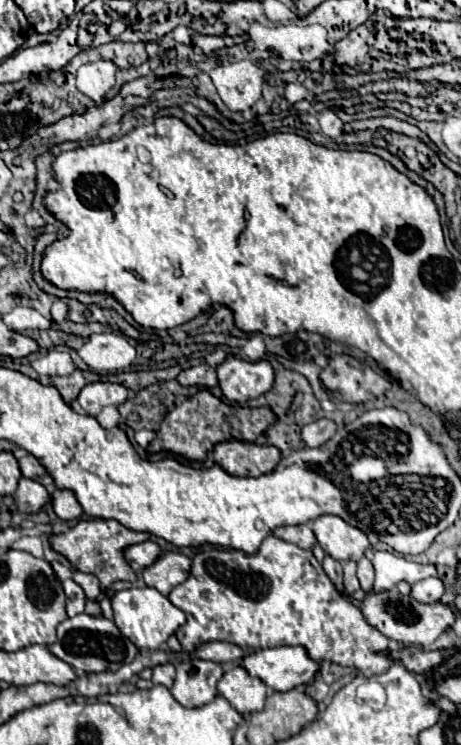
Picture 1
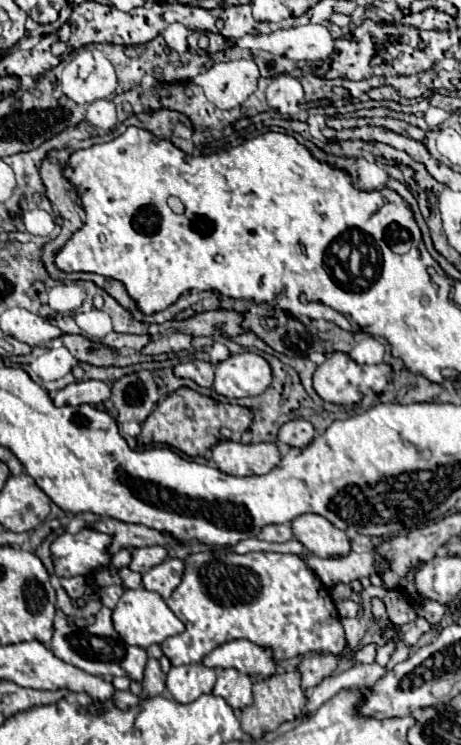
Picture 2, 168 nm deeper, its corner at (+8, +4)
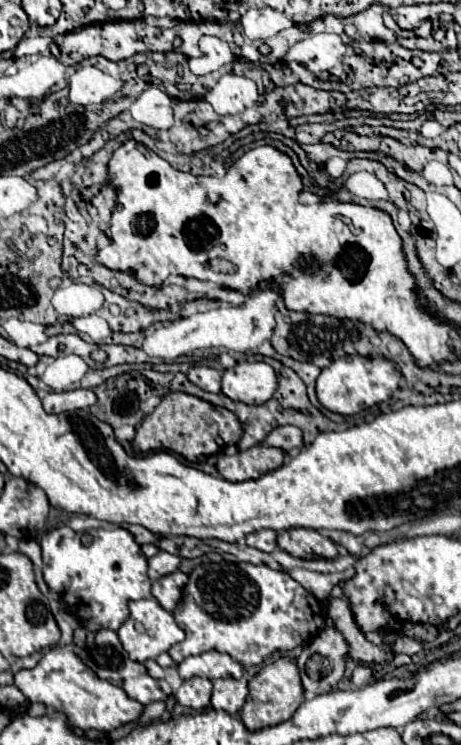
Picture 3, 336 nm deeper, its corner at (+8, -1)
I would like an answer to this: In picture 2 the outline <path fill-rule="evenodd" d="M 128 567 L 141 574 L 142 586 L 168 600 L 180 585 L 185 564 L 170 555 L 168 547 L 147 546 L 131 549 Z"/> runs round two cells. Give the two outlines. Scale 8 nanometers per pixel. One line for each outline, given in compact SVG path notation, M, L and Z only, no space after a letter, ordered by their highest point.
M147 546L131 549L131 561L128 567L136 573L144 574L155 565L169 558L170 552L165 546Z
M170 555L162 563L141 574L142 586L168 600L180 585L184 569L184 561Z

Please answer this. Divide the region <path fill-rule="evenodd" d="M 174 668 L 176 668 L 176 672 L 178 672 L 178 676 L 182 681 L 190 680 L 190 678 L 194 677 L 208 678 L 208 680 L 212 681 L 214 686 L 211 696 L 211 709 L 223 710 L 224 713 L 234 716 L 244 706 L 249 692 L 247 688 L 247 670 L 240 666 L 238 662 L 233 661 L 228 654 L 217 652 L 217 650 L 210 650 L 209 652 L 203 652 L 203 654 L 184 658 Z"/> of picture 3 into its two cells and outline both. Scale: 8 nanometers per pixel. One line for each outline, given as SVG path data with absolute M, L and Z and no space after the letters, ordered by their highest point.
M217 650L184 658L174 668L182 681L194 677L208 678L212 681L223 678L239 679L247 676L247 670L243 666L233 661L228 654L217 652Z
M248 676L234 679L223 678L212 680L213 692L211 696L211 709L223 710L224 713L232 716L244 706L245 699L249 692L247 688Z

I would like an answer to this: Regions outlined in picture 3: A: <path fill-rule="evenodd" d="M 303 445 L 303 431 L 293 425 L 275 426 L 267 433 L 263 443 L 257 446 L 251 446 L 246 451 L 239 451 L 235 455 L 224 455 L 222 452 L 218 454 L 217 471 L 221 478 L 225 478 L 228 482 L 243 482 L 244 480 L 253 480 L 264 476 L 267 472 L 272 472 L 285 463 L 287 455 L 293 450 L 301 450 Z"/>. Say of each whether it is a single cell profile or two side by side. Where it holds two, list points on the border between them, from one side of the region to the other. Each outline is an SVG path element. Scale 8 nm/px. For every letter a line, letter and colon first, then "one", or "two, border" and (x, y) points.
A: two, border (263, 442), (265, 445), (279, 447), (287, 454)

